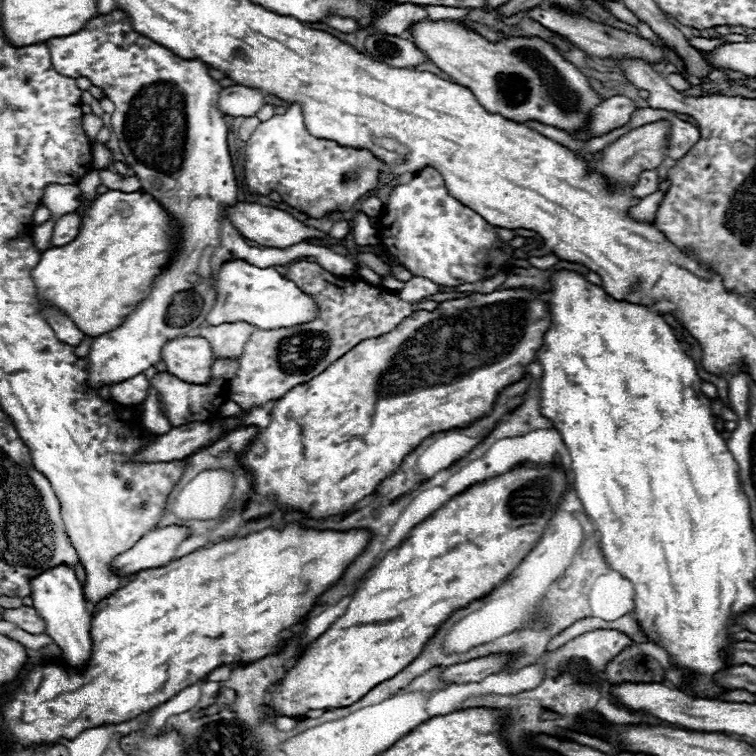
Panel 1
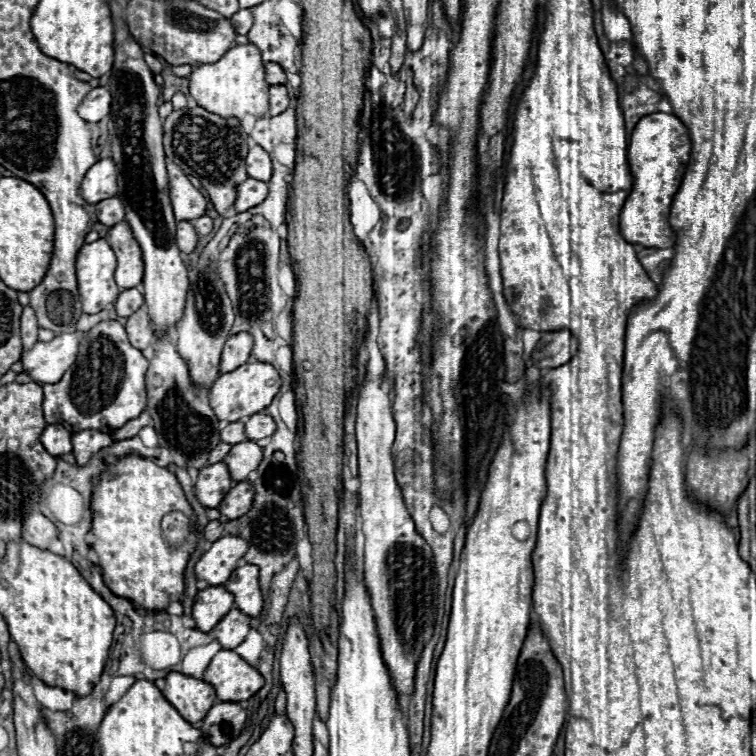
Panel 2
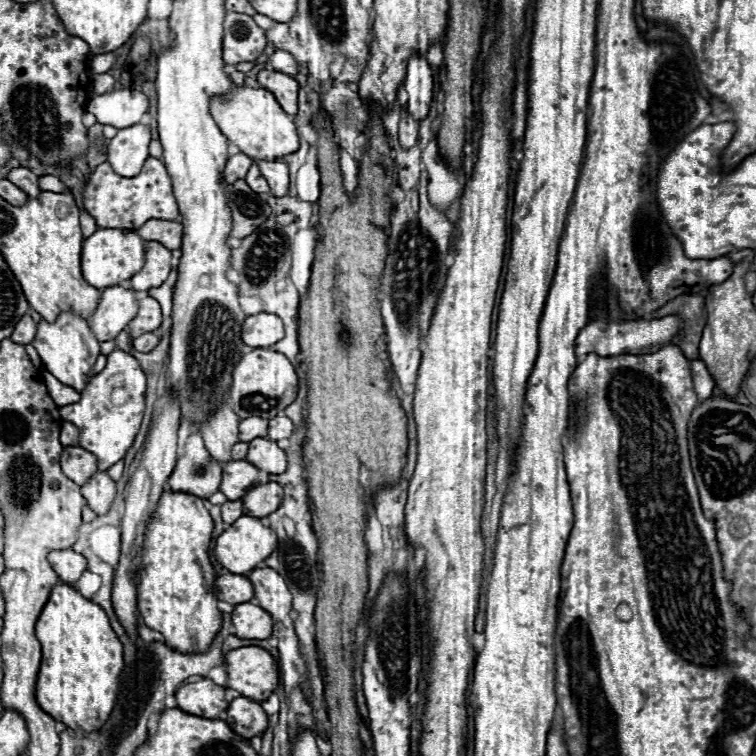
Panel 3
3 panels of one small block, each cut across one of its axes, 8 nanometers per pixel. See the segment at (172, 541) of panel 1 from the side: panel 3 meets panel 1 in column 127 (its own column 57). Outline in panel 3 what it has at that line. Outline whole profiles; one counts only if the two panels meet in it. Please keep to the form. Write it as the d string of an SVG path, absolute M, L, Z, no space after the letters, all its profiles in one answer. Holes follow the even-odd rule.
M54 550L54 552L50 552L48 560L50 560L52 568L56 570L56 574L60 576L60 580L70 586L76 586L78 578L88 568L86 558L76 554L74 550Z

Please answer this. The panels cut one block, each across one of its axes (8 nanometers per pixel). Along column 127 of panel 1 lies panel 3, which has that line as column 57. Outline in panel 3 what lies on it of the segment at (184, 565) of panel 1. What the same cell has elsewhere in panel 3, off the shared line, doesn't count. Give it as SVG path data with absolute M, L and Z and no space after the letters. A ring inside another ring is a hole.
M58 584L52 588L52 594L36 622L36 636L42 644L42 666L36 682L36 700L44 712L48 712L54 720L64 722L70 730L76 732L96 732L102 728L104 720L108 720L118 690L120 690L120 674L124 668L122 662L122 642L116 638L110 628L108 616L104 610L82 598L80 592L68 584Z

